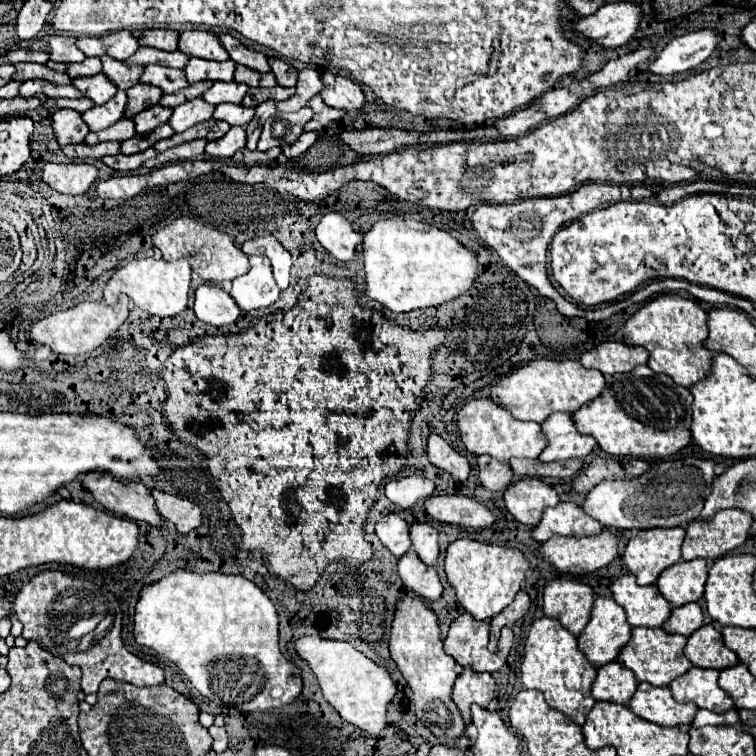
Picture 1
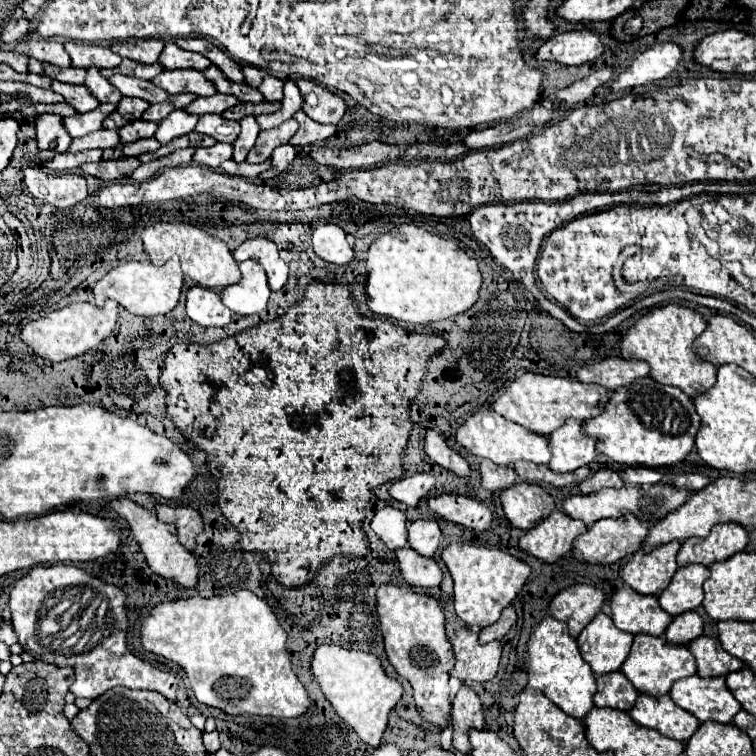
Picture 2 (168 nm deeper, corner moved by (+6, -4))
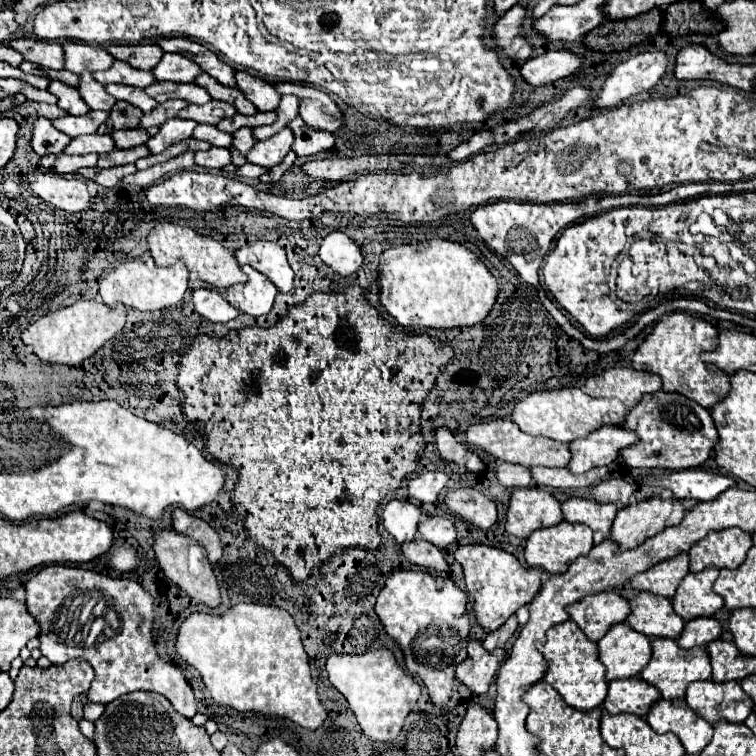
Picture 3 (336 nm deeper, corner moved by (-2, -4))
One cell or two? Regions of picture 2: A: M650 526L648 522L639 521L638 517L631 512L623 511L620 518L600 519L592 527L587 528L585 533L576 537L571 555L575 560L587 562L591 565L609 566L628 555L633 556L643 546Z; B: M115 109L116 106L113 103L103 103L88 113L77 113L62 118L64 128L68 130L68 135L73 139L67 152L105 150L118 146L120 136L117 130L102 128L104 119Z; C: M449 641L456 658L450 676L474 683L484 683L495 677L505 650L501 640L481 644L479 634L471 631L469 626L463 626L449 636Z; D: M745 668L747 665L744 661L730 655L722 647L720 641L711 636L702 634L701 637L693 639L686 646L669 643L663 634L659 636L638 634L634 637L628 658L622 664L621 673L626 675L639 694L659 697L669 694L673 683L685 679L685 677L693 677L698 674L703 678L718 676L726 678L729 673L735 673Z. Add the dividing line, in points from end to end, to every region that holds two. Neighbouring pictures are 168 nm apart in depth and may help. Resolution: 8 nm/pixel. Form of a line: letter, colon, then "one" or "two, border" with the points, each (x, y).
A: one
B: two, border (101, 128), (97, 128), (73, 140)
C: one
D: two, border (686, 646), (695, 658), (697, 673)

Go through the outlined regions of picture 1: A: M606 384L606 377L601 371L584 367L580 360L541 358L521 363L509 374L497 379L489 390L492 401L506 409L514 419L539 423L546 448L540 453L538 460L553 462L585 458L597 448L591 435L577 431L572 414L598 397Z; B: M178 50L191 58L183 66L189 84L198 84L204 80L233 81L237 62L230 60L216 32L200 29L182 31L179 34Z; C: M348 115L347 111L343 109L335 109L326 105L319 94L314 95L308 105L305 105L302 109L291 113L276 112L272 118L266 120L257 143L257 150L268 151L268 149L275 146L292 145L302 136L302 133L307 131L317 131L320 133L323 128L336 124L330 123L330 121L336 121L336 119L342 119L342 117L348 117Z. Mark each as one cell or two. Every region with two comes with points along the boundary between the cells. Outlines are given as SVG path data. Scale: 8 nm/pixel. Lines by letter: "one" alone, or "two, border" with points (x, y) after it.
A: two, border (571, 414), (565, 411), (554, 411), (539, 423)
B: two, border (191, 58), (199, 56), (203, 59), (221, 61), (229, 59)
C: two, border (307, 105), (313, 113), (304, 125), (305, 131)

